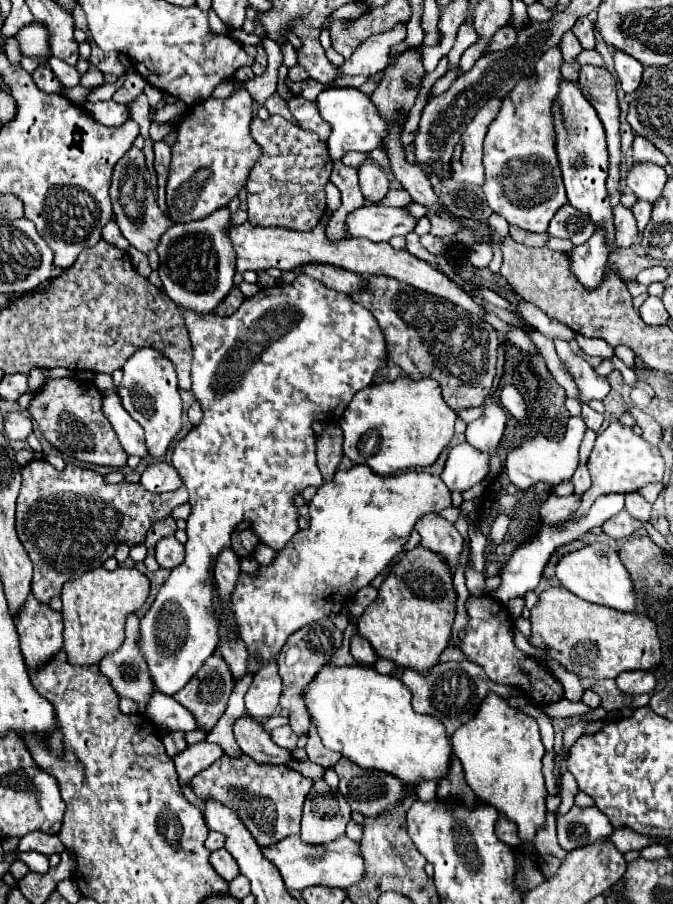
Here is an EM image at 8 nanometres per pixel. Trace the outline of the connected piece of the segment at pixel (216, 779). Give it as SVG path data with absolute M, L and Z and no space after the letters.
M241 754L239 758L223 756L221 760L199 772L191 782L191 788L203 802L217 800L223 806L235 808L257 844L269 846L287 836L299 834L301 808L309 790L313 788L313 782L287 766L257 764L247 754Z

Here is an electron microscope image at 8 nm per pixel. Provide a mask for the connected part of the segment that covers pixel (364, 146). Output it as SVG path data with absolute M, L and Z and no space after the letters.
M327 88L317 96L317 106L319 106L319 112L321 112L323 120L327 120L333 128L331 136L327 140L329 156L333 160L341 160L341 156L347 150L371 152L375 148L383 148L383 140L389 136L389 132L399 128L409 116L407 110L401 110L391 120L383 118L381 112L377 112L377 106L373 104L371 96L363 94L357 88Z

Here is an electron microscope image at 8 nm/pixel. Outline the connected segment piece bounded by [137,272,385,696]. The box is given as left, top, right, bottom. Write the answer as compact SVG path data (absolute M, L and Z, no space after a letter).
M299 272L297 280L291 286L273 286L273 288L263 288L259 290L255 296L245 298L245 302L239 306L239 310L227 318L217 316L217 314L197 314L195 310L183 310L183 306L177 306L181 310L181 316L185 318L185 326L189 330L191 336L191 344L193 344L193 368L191 368L191 380L193 380L193 388L191 392L195 394L195 400L201 404L203 410L203 420L199 426L195 426L183 440L179 440L173 448L173 466L177 468L179 476L183 478L185 488L189 490L189 504L191 504L191 516L187 520L187 544L185 544L185 560L183 564L179 564L177 568L173 568L171 576L167 578L167 582L163 584L163 588L159 590L155 602L151 604L151 608L147 610L147 614L141 618L139 624L139 640L137 640L137 648L141 650L145 662L147 662L147 670L151 676L151 682L155 686L157 692L173 696L175 692L179 692L195 674L197 670L205 664L205 660L215 652L217 648L217 622L211 616L211 574L213 574L213 564L215 564L215 556L225 548L231 546L231 532L239 522L247 522L251 526L251 530L255 530L257 538L261 538L263 544L271 546L273 550L281 550L291 538L293 534L299 530L299 508L295 506L295 496L301 494L307 486L321 486L323 478L321 472L317 470L317 462L315 462L315 434L311 430L313 422L337 422L345 411L345 406L351 402L351 398L363 390L365 386L371 384L373 374L385 364L385 340L381 334L379 324L375 322L373 314L363 308L357 306L353 300L349 300L347 294L329 290L327 286L323 286L321 282L305 276L303 272Z

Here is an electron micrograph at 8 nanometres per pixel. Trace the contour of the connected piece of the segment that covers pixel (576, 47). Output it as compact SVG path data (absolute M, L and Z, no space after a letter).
M571 30L565 32L563 38L561 38L561 54L563 54L565 62L571 62L571 60L581 52L581 50L583 50L583 48L581 48L579 40L575 38L575 34L573 34Z

